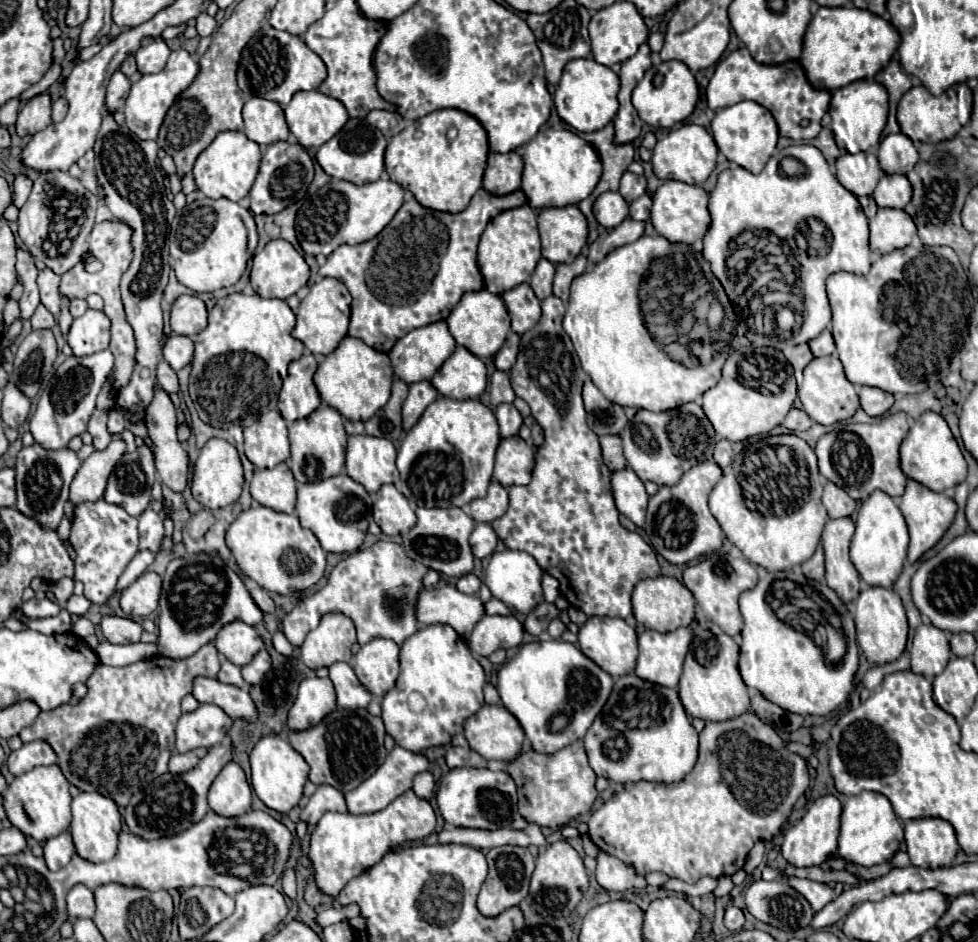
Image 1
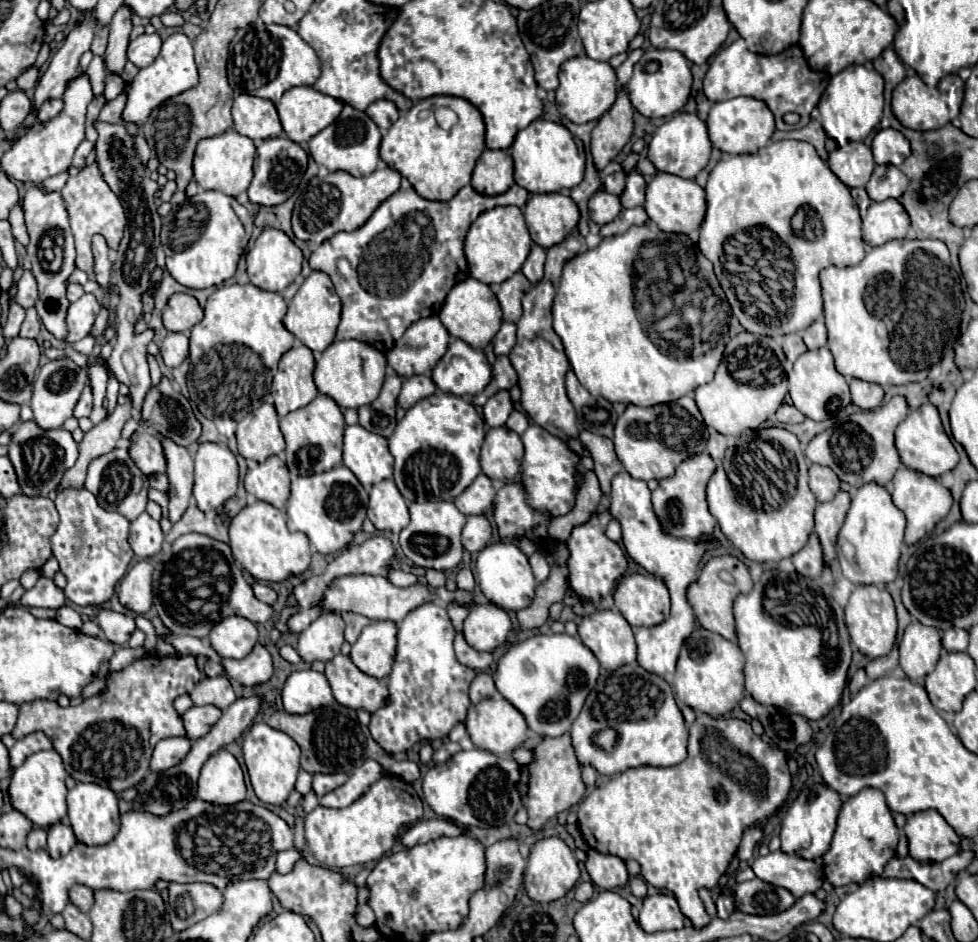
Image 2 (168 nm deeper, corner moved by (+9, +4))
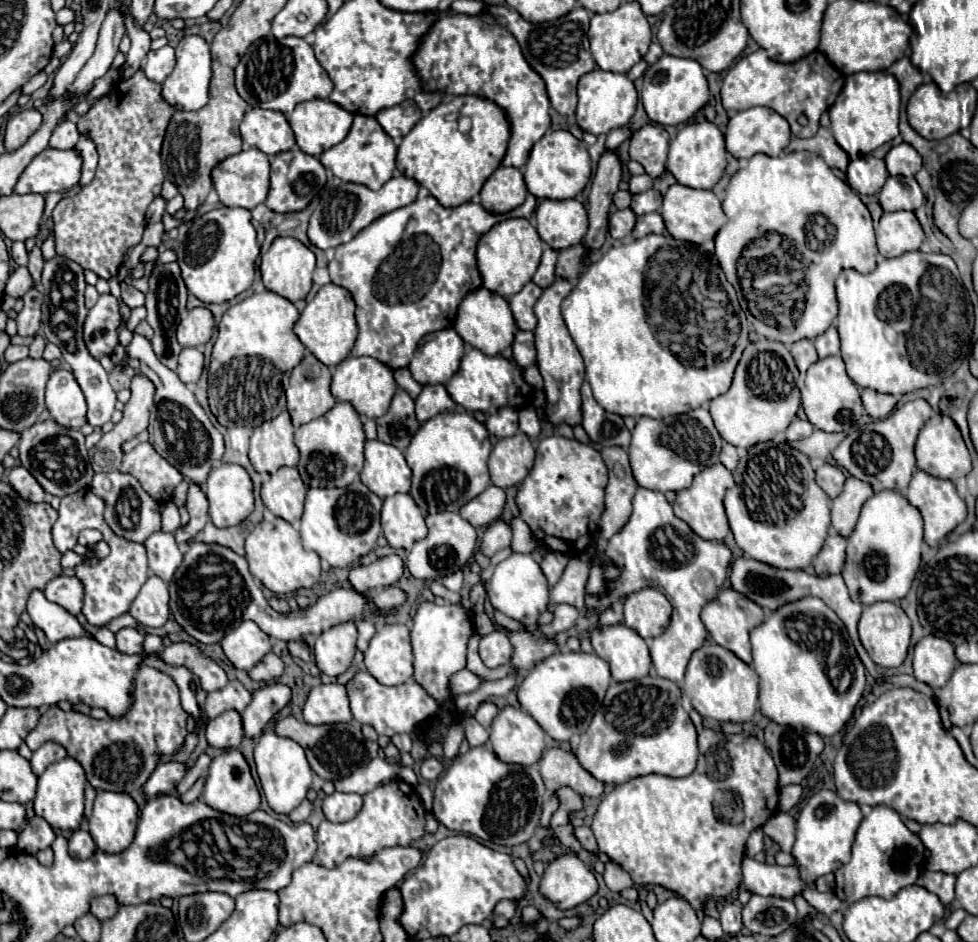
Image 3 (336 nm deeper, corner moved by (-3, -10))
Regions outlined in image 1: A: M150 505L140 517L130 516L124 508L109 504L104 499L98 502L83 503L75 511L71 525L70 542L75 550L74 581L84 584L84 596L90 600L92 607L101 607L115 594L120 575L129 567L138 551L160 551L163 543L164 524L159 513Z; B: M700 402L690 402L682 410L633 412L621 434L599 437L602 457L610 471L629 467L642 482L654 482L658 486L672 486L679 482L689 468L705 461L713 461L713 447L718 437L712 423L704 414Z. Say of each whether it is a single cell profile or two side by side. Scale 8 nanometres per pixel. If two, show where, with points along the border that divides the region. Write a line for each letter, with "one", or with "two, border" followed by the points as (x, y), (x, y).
A: two, border (137, 517), (138, 534), (139, 550)
B: two, border (618, 435), (621, 437), (622, 453), (627, 466)

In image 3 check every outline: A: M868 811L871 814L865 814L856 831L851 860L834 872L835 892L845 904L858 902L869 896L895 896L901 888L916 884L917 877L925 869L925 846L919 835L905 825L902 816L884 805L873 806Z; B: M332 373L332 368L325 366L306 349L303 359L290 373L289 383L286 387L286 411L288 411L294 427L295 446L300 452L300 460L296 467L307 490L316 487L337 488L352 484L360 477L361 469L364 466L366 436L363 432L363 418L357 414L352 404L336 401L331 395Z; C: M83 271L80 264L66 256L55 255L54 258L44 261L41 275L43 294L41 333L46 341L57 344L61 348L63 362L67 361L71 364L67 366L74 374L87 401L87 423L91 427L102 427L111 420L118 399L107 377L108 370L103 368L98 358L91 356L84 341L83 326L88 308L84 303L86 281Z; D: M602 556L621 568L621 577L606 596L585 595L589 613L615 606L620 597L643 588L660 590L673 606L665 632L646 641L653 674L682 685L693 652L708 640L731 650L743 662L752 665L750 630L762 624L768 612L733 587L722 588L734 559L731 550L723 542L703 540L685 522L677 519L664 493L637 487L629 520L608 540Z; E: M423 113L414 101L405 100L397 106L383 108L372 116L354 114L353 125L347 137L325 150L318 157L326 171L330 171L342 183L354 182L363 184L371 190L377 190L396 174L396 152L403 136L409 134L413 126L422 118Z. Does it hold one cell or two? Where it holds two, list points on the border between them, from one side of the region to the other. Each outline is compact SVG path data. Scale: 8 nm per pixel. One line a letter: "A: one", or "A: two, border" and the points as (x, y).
A: one
B: two, border (336, 401), (322, 415), (294, 429)
C: one
D: two, border (722, 588), (699, 613), (700, 620), (709, 639)
E: two, border (374, 116), (374, 119), (397, 145)

